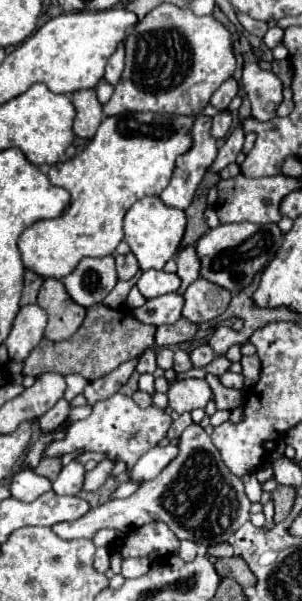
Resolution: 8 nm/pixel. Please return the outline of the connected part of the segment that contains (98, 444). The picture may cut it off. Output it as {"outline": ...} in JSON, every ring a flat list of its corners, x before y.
{"outline":[[117,392,111,398,97,402,93,406,93,412,89,418,73,422,67,428,63,440,51,442,47,446,45,456,63,456,77,448,83,448,89,452,105,452,107,458,123,460,131,468,133,462,137,462,137,458,141,458,141,454,145,454,149,448,157,446,157,442,161,442,167,436,171,422,173,422,171,416,165,414,163,410,159,410,157,406,139,408,131,396,123,396]]}

